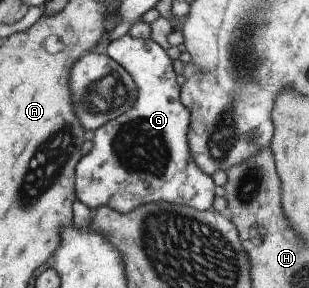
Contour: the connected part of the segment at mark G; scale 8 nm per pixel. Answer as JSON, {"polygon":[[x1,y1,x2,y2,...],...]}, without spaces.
{"polygon":[[128,34,120,36,105,48,106,56,112,58,118,66,128,72,130,80,136,84,136,102,130,110,122,112,109,122,104,122,93,131,92,147,86,156,82,156,74,166,74,194,91,212,106,206,118,212,128,214,130,210,142,206,144,202,168,202,180,204,204,212,213,208,215,198,214,182,211,176,202,174,194,160,190,158,188,148,188,124,190,112,178,102,179,86,176,84,176,75,172,68,172,60,166,55,164,49,150,39,132,38]]}

